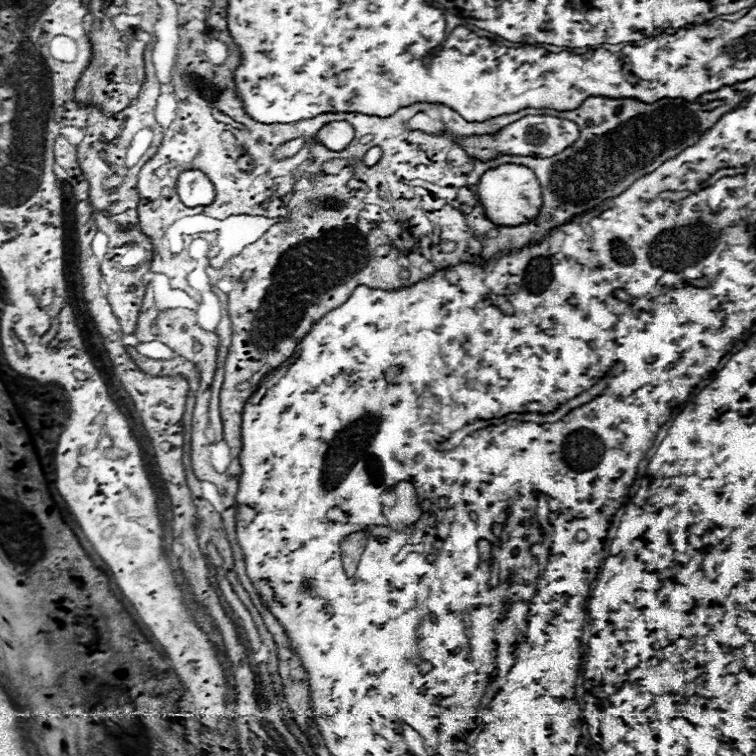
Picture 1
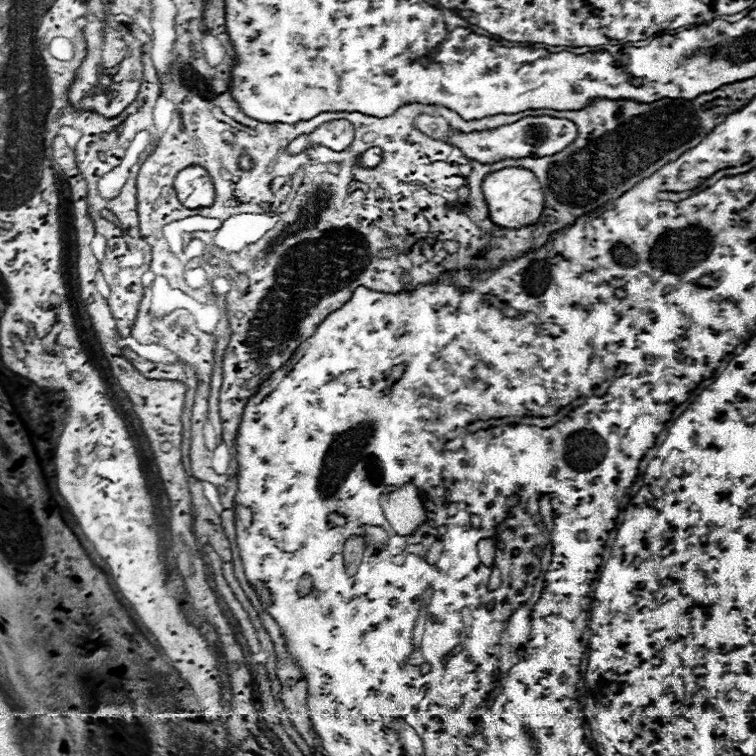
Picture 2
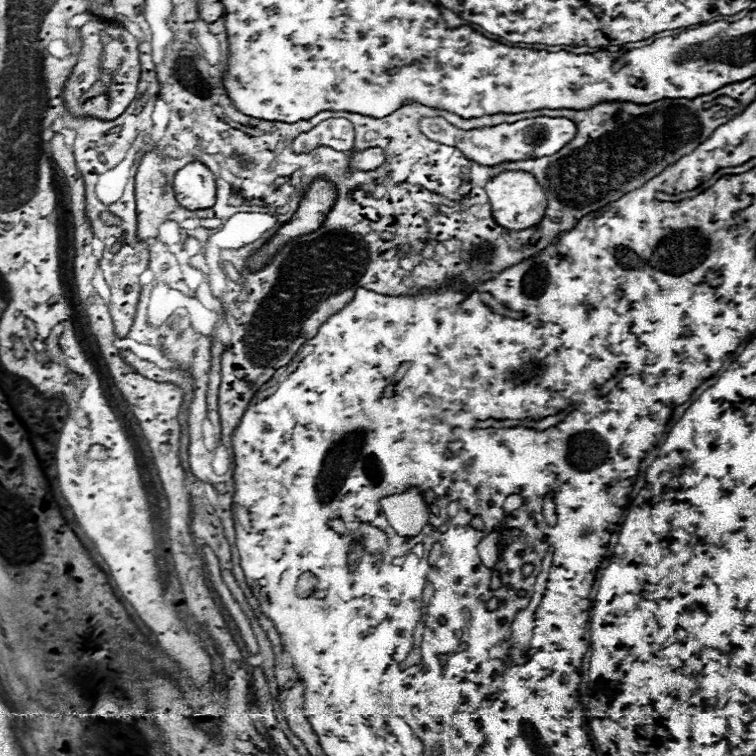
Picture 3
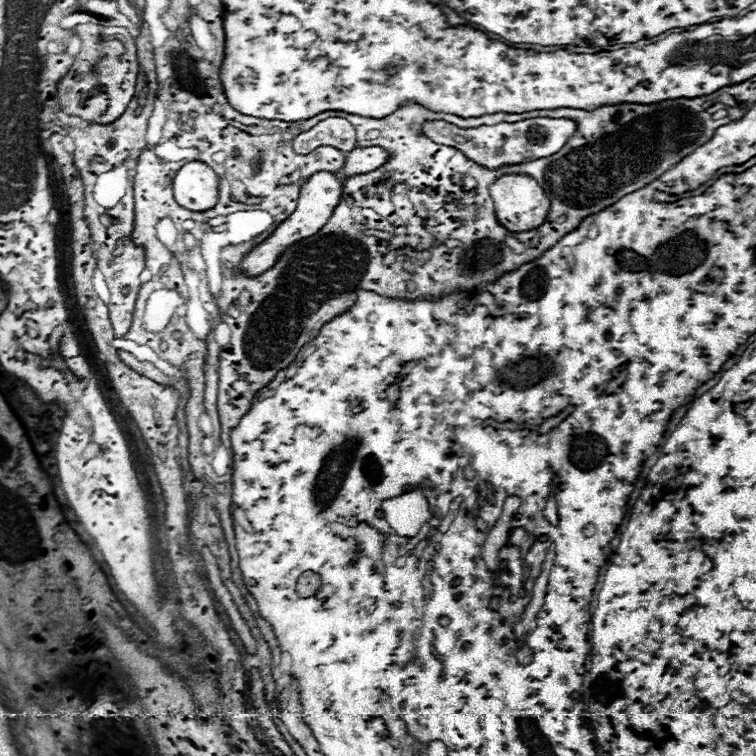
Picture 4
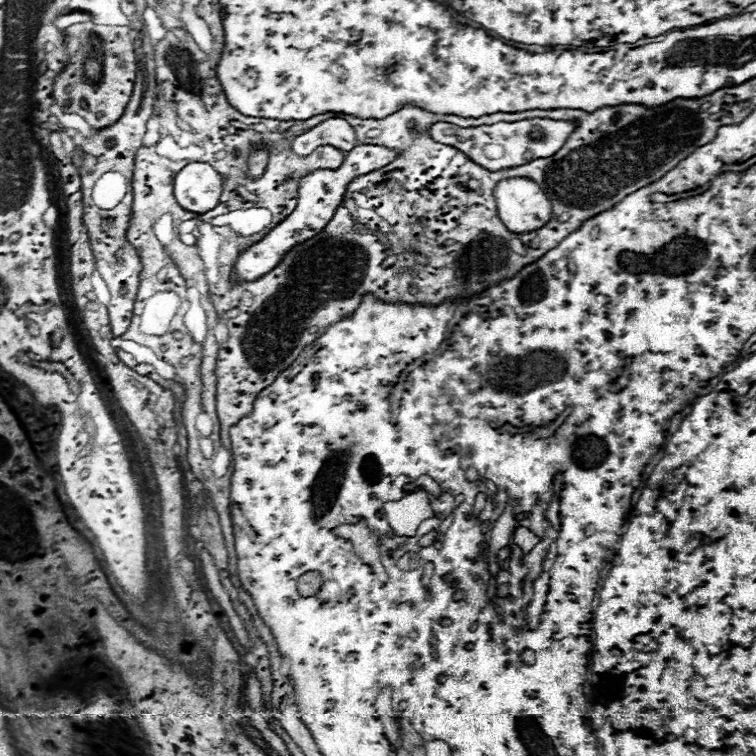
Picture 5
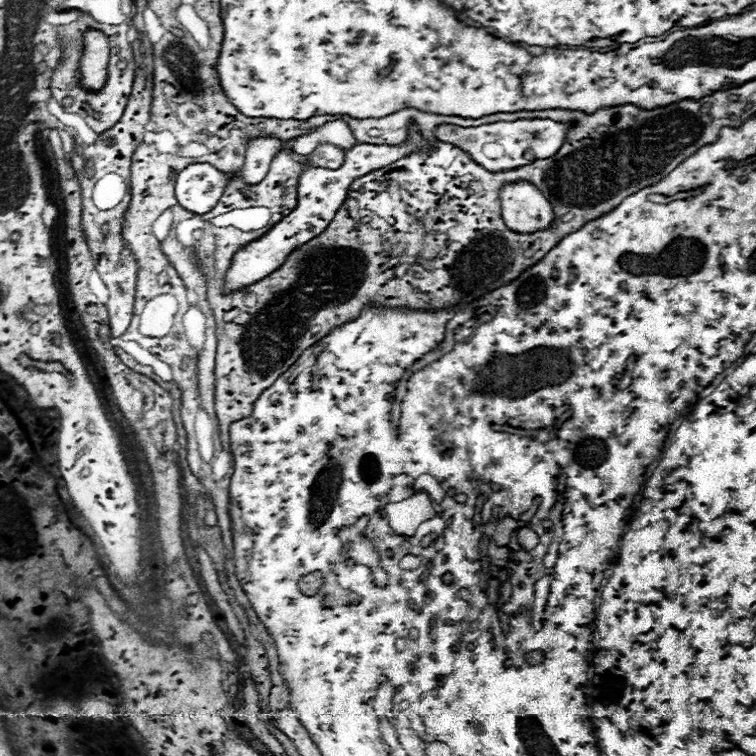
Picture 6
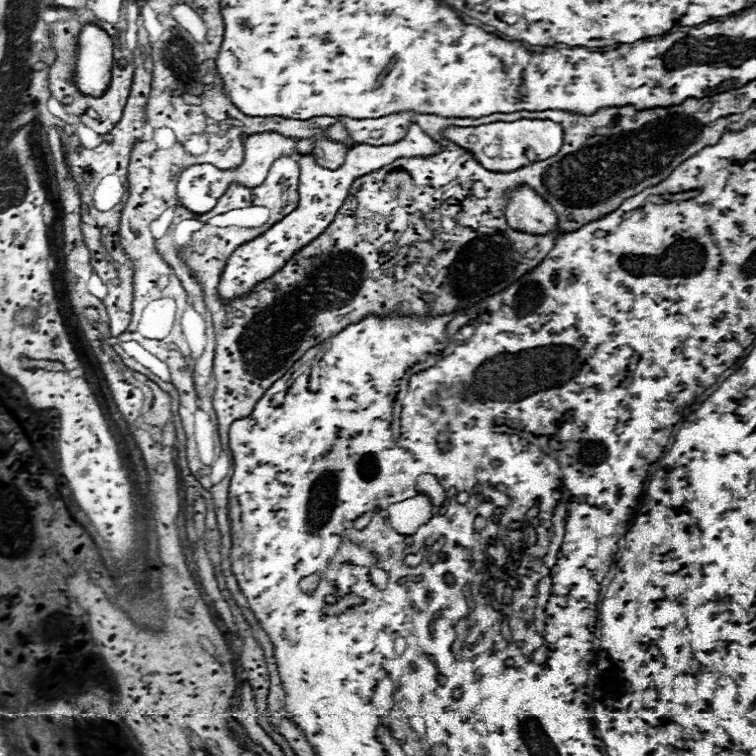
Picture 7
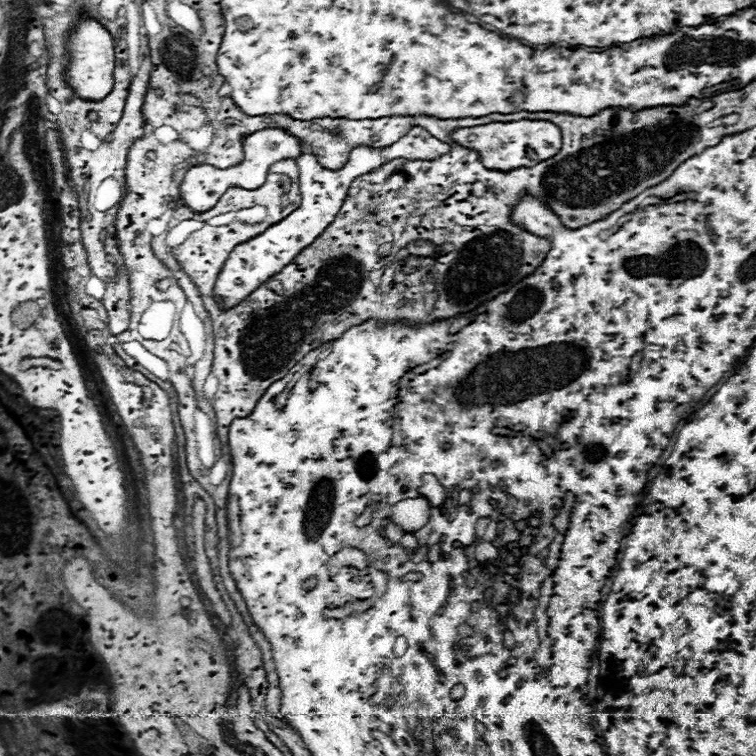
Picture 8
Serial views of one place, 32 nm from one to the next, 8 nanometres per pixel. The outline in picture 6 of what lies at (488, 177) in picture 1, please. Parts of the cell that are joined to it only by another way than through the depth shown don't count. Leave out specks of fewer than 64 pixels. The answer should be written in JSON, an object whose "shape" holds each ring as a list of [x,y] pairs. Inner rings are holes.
{"shape":[[[518,180],[500,190],[500,214],[510,230],[532,233],[550,224],[550,202],[534,184]]]}

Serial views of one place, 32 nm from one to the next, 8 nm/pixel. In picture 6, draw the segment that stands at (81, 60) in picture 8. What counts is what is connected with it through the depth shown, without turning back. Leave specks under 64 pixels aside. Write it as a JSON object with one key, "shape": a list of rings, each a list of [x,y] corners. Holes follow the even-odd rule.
{"shape":[[[98,30],[84,34],[84,56],[82,56],[82,84],[92,90],[100,90],[106,82],[108,66],[108,38]]]}

